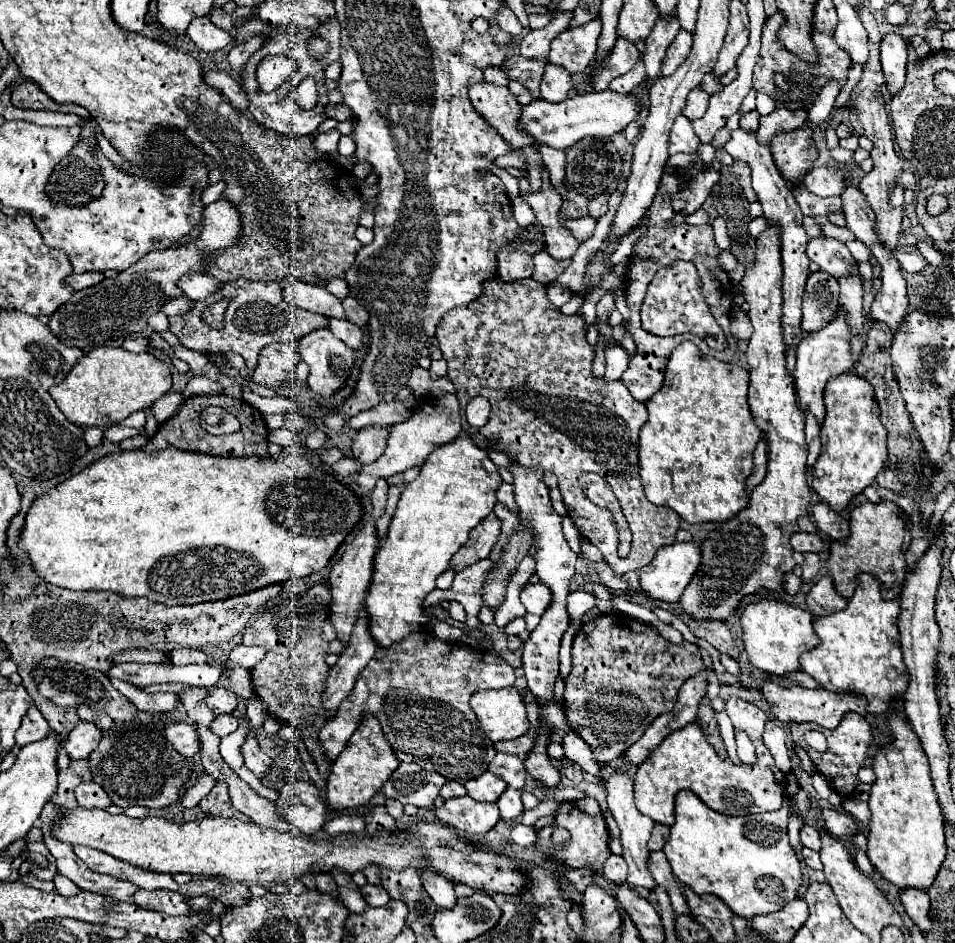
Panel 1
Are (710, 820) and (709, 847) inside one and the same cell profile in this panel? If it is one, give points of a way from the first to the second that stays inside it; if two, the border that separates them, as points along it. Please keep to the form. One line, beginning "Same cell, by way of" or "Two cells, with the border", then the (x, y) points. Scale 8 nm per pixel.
Same cell, by way of (709, 834)

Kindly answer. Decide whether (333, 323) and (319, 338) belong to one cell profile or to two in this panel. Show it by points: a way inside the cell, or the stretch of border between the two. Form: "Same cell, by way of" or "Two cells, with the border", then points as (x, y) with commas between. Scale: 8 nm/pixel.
Two cells, with the border (327, 328), (338, 339), (344, 341), (348, 347), (357, 352)

